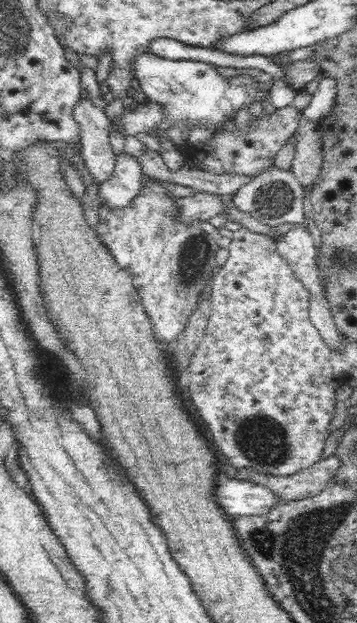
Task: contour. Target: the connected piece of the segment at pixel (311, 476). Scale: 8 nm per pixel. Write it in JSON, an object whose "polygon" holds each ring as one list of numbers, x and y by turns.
{"polygon":[[332,454,291,476,273,476,255,472,250,468,241,468,238,469,237,477,253,479,273,490,281,500,303,500,319,494,329,482,332,482,339,464,341,464,339,458]]}

